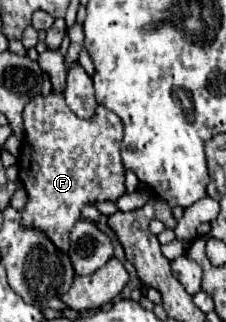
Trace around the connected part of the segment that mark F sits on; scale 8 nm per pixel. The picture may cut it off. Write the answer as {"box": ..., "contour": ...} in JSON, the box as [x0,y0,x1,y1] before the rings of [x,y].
{"box":[18,92,124,252],"contour":[[[62,92],[32,98],[24,108],[24,136],[18,154],[18,178],[28,194],[28,202],[20,212],[24,228],[40,228],[62,252],[68,252],[68,234],[82,218],[82,208],[94,202],[116,202],[124,194],[124,166],[120,160],[120,144],[124,136],[122,120],[104,108],[96,106],[92,118],[78,118],[66,104]]]}

